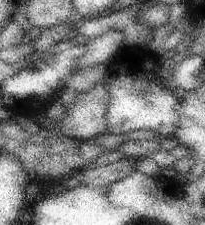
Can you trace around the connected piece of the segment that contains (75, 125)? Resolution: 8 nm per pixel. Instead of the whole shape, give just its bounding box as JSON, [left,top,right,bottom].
[60,80,110,141]

